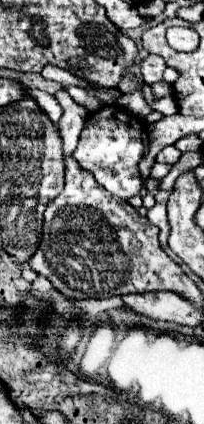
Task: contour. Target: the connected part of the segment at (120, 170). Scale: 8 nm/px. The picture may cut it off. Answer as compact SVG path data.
M102 107L90 115L88 125L82 129L78 147L74 151L74 159L80 163L82 169L90 171L94 175L94 179L106 191L110 191L116 197L130 199L136 193L140 193L138 163L140 163L142 149L144 149L144 143L140 137L144 131L146 131L146 127L138 117L126 113L118 107Z

